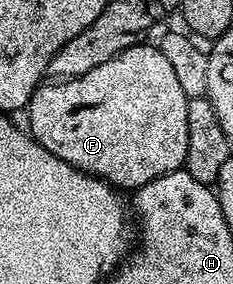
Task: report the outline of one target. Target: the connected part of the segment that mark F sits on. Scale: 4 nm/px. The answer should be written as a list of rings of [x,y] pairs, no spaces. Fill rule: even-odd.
[[[157,45],[129,46],[124,52],[112,56],[112,60],[104,60],[104,64],[92,68],[92,72],[84,72],[84,76],[51,83],[51,86],[39,86],[30,97],[28,130],[39,144],[52,152],[52,156],[122,192],[133,192],[156,180],[156,176],[185,167],[188,156],[188,99],[184,88],[180,88],[180,80],[172,64],[168,64],[168,59]]]

